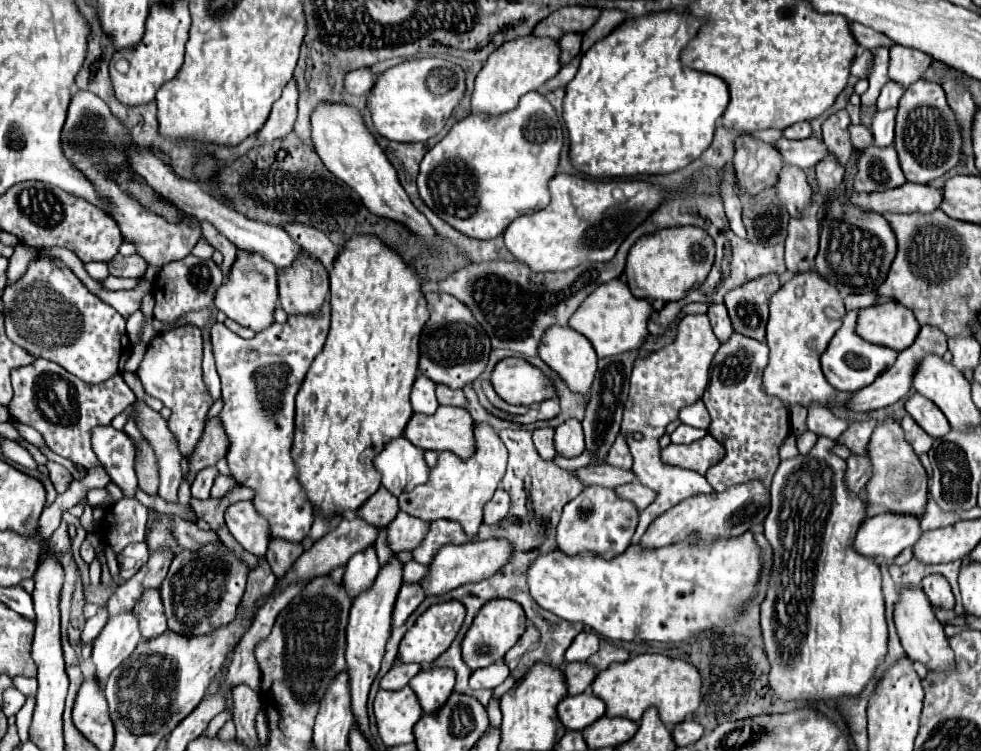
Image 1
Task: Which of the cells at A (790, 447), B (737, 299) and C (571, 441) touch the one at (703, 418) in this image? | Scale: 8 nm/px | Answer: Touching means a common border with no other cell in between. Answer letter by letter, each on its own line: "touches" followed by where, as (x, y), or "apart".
A: apart
B: apart
C: apart

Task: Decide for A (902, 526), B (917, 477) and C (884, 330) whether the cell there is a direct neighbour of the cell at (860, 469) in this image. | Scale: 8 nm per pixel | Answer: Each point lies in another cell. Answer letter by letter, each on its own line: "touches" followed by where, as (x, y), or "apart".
A: apart
B: touches (871, 469)
C: apart

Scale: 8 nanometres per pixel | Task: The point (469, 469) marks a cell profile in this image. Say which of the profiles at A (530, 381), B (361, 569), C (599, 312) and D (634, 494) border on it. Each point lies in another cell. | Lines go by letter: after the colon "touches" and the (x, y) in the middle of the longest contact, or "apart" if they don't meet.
A: apart
B: apart
C: apart
D: apart

